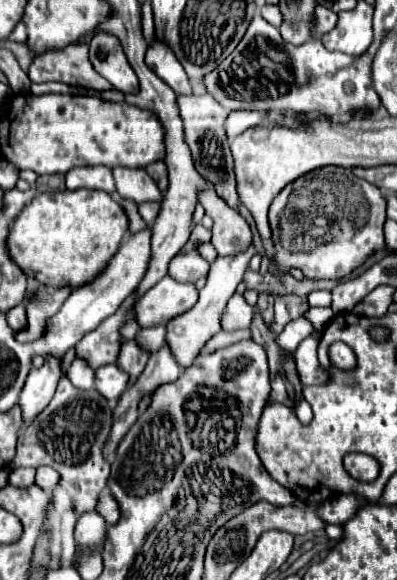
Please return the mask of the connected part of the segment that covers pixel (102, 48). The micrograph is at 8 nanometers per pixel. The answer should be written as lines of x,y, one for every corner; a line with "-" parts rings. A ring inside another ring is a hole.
101,32
89,42
89,58
95,70
111,82
113,88
125,92
125,94
137,94
139,80
129,66
125,52
119,44
119,40
109,34

